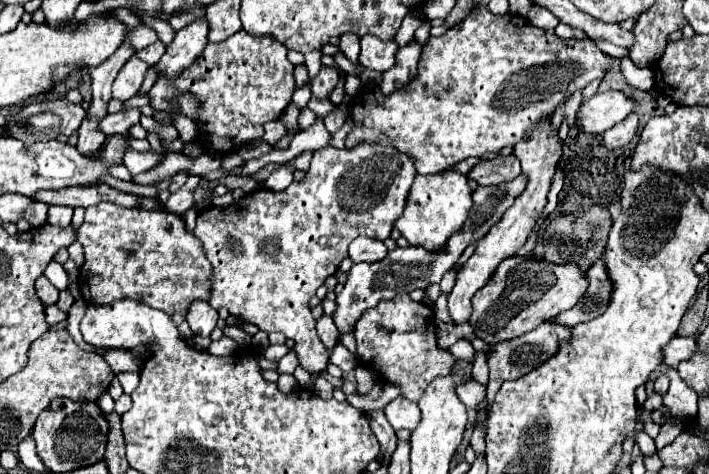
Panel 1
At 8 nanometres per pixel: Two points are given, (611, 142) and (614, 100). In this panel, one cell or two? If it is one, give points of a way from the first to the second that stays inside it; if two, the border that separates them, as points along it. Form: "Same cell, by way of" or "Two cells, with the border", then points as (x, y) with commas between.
Two cells, with the border (602, 136), (607, 129), (624, 121), (631, 113), (635, 112)

